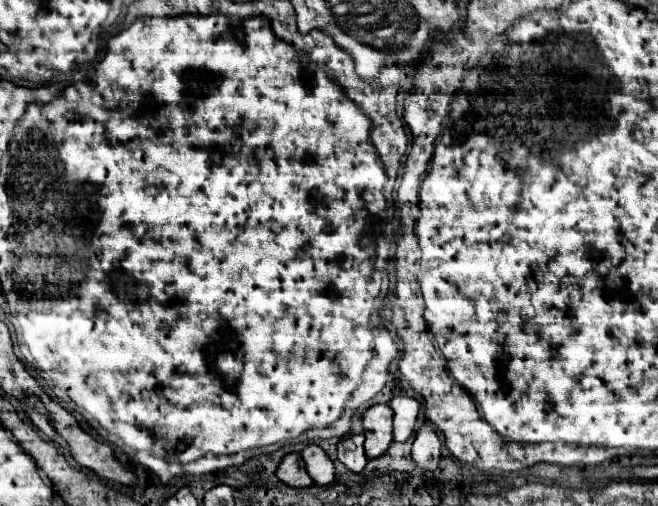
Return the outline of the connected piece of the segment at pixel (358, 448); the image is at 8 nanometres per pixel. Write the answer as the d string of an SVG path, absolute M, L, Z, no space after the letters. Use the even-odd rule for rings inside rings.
M364 434L342 438L338 444L338 460L352 472L360 474L368 462L364 454Z

